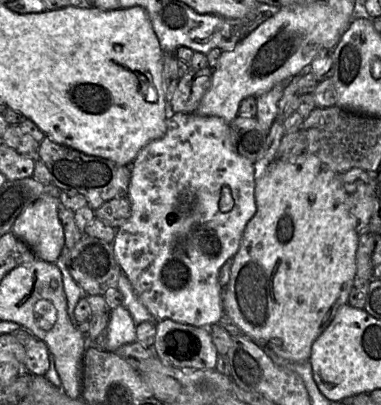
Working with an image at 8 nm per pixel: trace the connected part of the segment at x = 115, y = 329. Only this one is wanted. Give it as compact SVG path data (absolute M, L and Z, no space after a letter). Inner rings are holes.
M124 306L112 309L106 328L108 340L104 350L116 352L122 345L136 341L136 328L137 323Z

